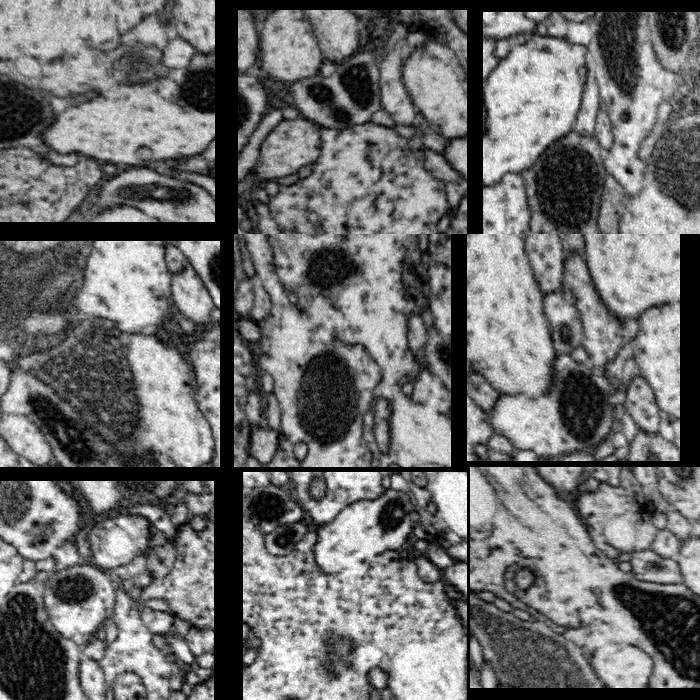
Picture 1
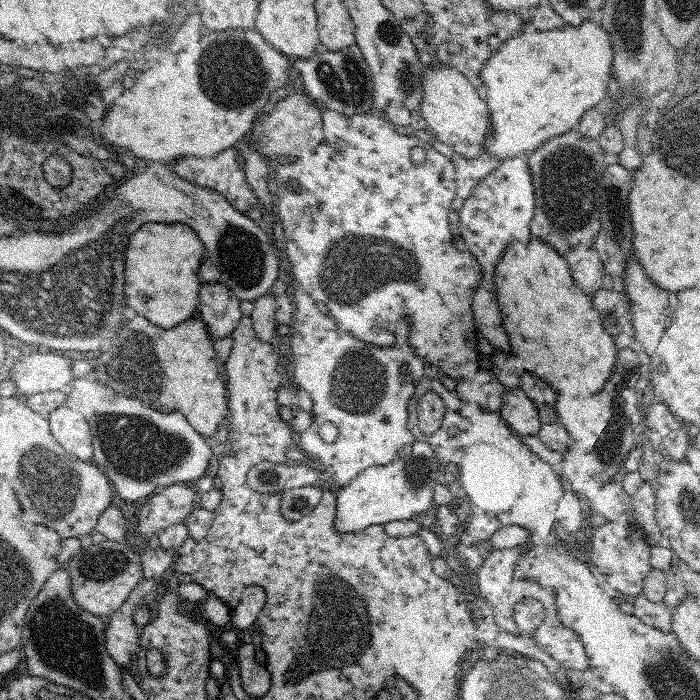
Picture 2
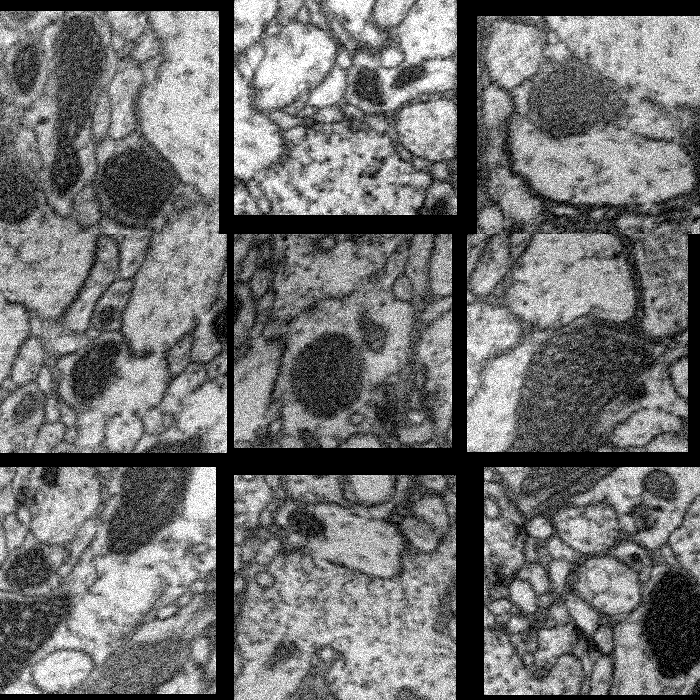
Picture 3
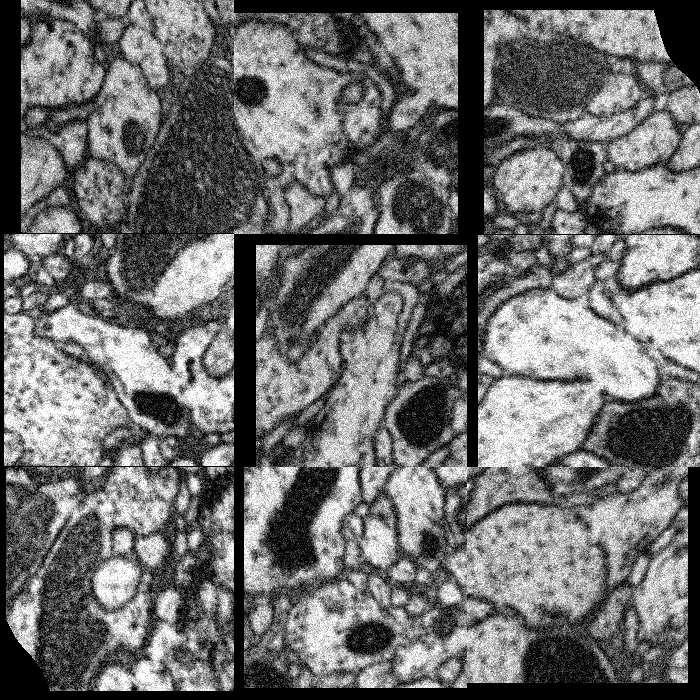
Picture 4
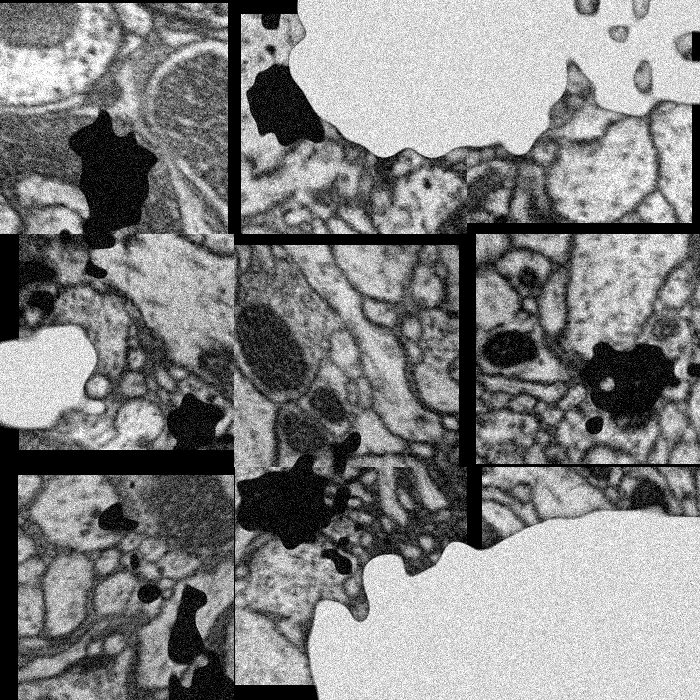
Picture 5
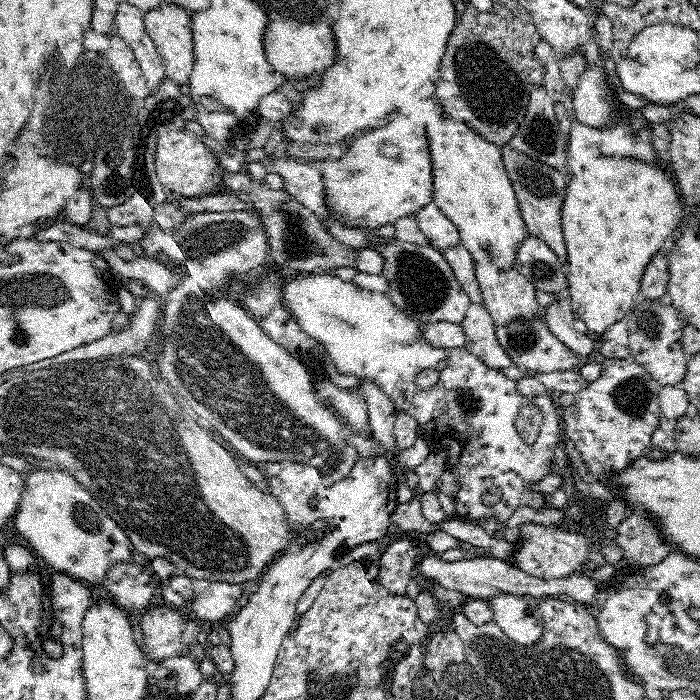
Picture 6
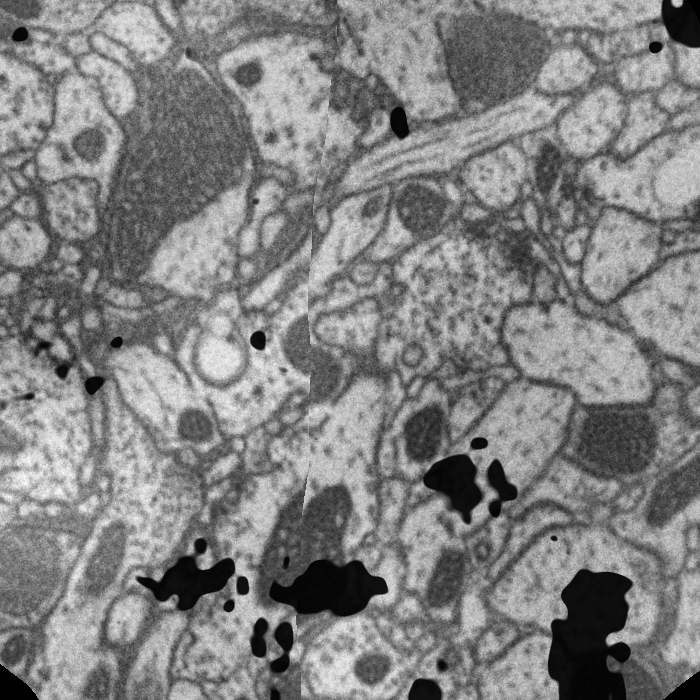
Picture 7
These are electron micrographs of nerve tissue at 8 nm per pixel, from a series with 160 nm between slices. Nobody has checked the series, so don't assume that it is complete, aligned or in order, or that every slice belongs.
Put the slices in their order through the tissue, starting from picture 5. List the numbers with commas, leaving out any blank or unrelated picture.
5, 6, 4, 7, 3, 1, 2

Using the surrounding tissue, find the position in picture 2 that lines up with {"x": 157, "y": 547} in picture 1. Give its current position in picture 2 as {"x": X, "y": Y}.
{"x": 190, "y": 517}

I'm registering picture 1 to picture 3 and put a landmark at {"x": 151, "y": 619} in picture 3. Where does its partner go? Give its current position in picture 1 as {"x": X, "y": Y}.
{"x": 525, "y": 611}

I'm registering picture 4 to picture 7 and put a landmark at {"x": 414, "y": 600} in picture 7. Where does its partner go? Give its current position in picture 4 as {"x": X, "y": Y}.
{"x": 396, "y": 579}

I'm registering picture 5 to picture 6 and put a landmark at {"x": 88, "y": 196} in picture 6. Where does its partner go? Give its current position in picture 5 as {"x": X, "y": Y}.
{"x": 365, "y": 187}

